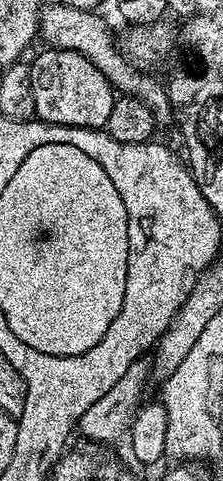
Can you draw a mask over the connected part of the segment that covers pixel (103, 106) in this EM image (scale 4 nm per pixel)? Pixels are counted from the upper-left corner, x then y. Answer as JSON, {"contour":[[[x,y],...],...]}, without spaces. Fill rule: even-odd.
{"contour":[[[43,49],[29,66],[33,77],[33,105],[35,119],[56,127],[85,127],[88,129],[106,128],[109,112],[117,98],[111,82],[78,51]]]}

